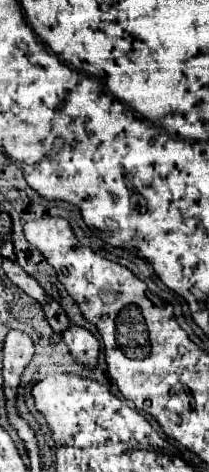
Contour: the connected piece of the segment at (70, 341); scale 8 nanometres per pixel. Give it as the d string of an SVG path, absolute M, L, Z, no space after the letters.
M69 325L67 331L61 333L65 345L69 347L71 355L79 361L85 363L87 367L95 367L97 355L99 355L99 341L93 337L91 331L79 325Z

